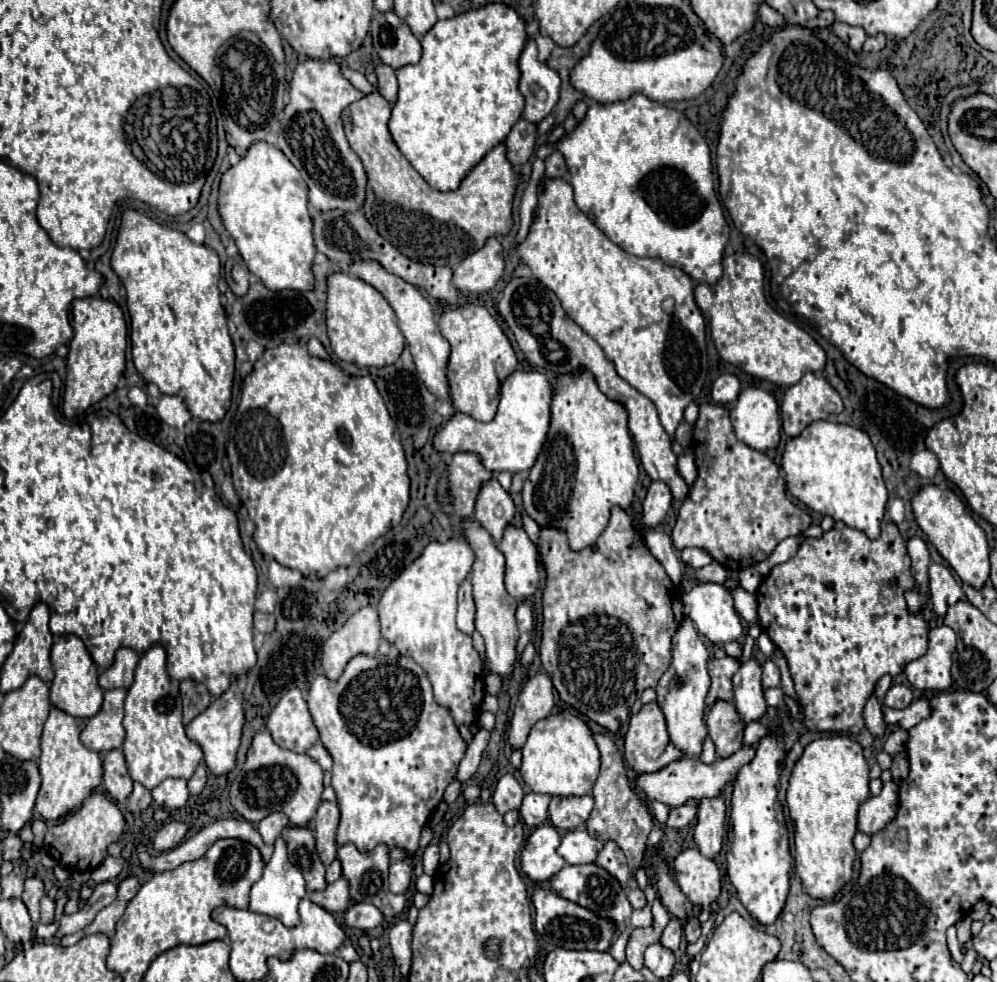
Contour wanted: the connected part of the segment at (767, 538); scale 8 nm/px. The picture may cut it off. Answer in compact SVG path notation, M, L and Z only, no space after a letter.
M699 406L691 448L697 464L697 480L681 504L673 528L677 550L697 546L725 568L743 570L765 560L783 538L801 534L811 526L811 516L787 496L777 464L765 452L757 452L735 438L729 412L723 406Z

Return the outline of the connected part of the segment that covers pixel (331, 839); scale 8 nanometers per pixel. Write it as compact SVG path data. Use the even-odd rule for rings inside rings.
M321 802L317 808L317 816L315 816L315 840L317 840L317 854L325 866L329 866L335 860L337 824L339 824L337 804Z

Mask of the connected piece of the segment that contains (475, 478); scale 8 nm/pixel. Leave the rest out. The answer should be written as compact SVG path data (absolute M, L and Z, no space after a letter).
M459 452L453 456L445 470L449 494L453 498L453 516L471 518L475 500L481 486L493 478L493 474L481 464L481 458L473 452Z

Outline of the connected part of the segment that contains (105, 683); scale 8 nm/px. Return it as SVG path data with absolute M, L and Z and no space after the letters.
M121 648L115 656L111 668L99 674L99 684L103 690L111 688L129 688L133 684L133 672L139 662L139 654L131 648Z

